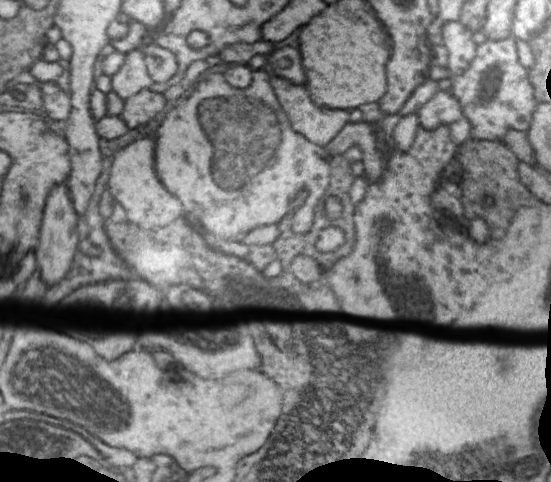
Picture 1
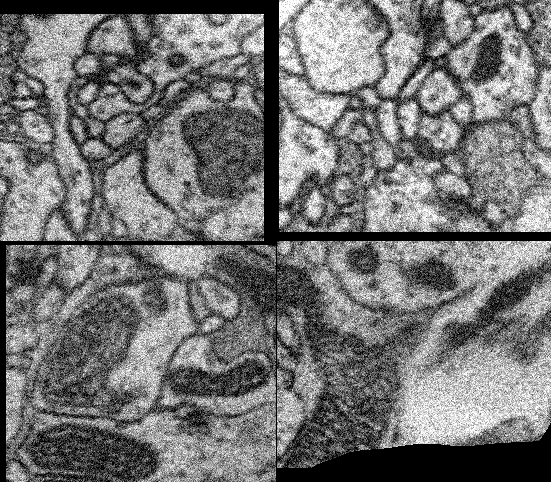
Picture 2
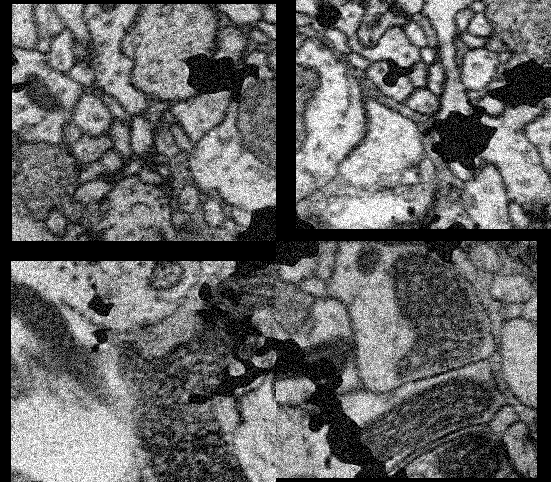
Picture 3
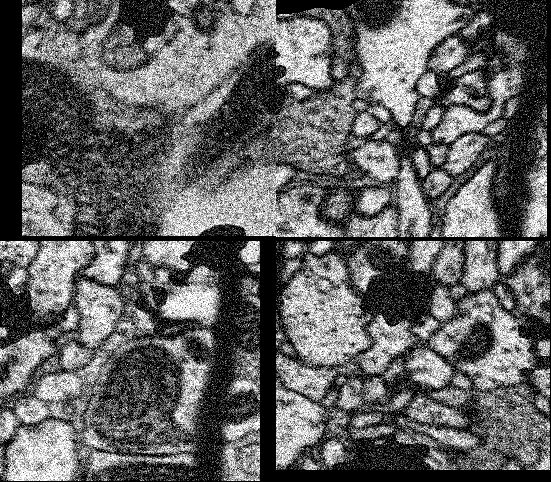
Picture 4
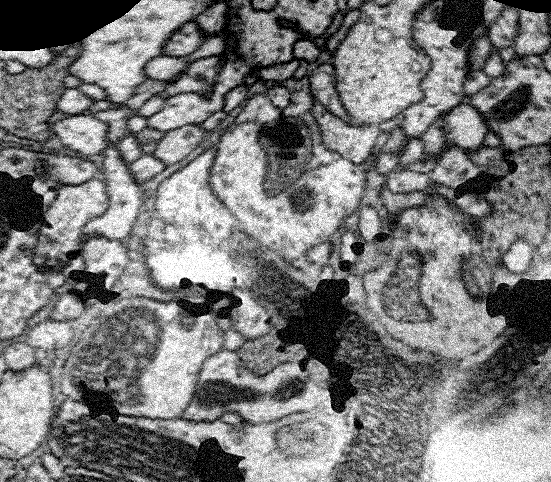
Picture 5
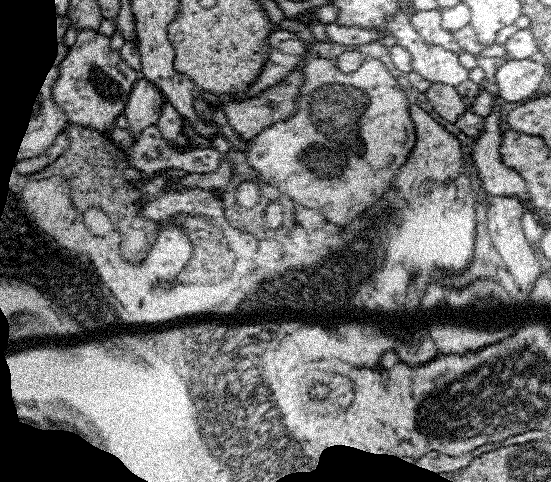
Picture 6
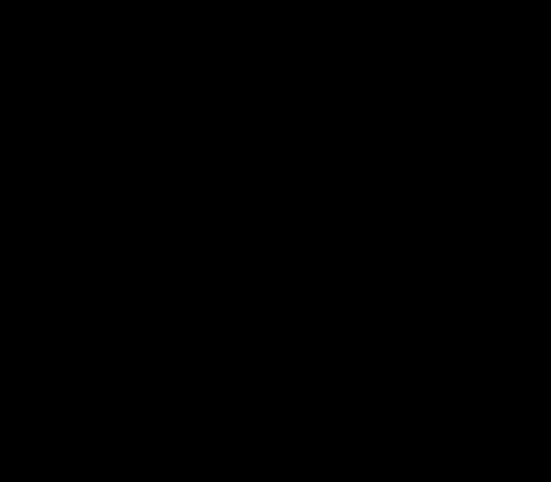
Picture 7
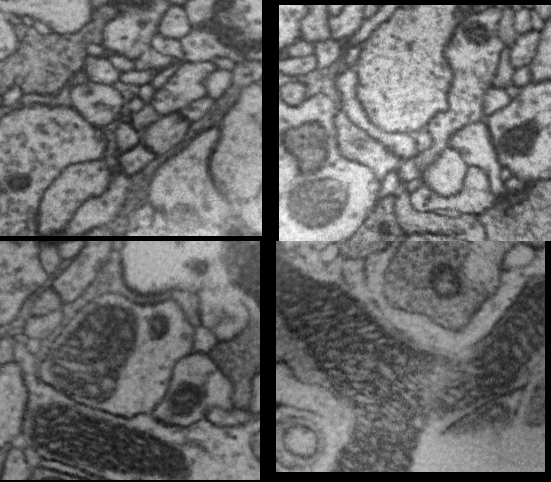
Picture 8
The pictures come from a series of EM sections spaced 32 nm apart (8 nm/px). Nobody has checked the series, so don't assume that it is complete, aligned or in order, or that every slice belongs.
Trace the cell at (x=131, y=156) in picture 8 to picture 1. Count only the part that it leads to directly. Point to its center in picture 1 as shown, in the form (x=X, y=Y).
(x=111, y=126)

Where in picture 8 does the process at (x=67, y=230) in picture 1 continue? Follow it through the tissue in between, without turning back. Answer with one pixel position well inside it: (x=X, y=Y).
(x=87, y=266)

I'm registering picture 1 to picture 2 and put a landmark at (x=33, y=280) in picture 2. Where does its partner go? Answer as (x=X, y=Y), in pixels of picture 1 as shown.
(x=12, y=275)

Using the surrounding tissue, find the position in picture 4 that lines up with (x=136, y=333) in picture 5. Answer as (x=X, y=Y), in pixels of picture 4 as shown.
(x=152, y=374)

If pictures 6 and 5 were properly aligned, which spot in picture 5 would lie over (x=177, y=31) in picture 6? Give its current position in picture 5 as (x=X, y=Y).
(x=417, y=63)

